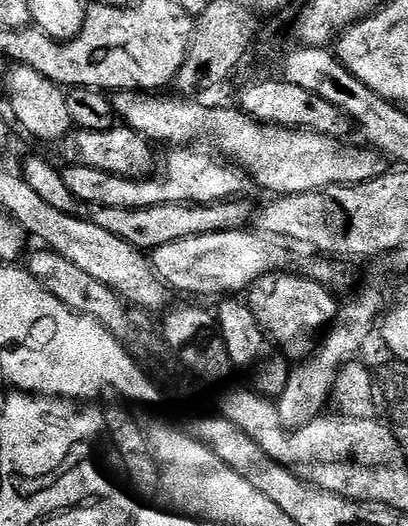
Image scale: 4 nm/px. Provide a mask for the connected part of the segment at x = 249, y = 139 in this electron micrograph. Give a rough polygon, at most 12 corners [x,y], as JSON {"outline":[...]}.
{"outline":[[120,91],[150,143],[205,141],[272,195],[389,172],[371,147],[263,125],[238,107]]}

